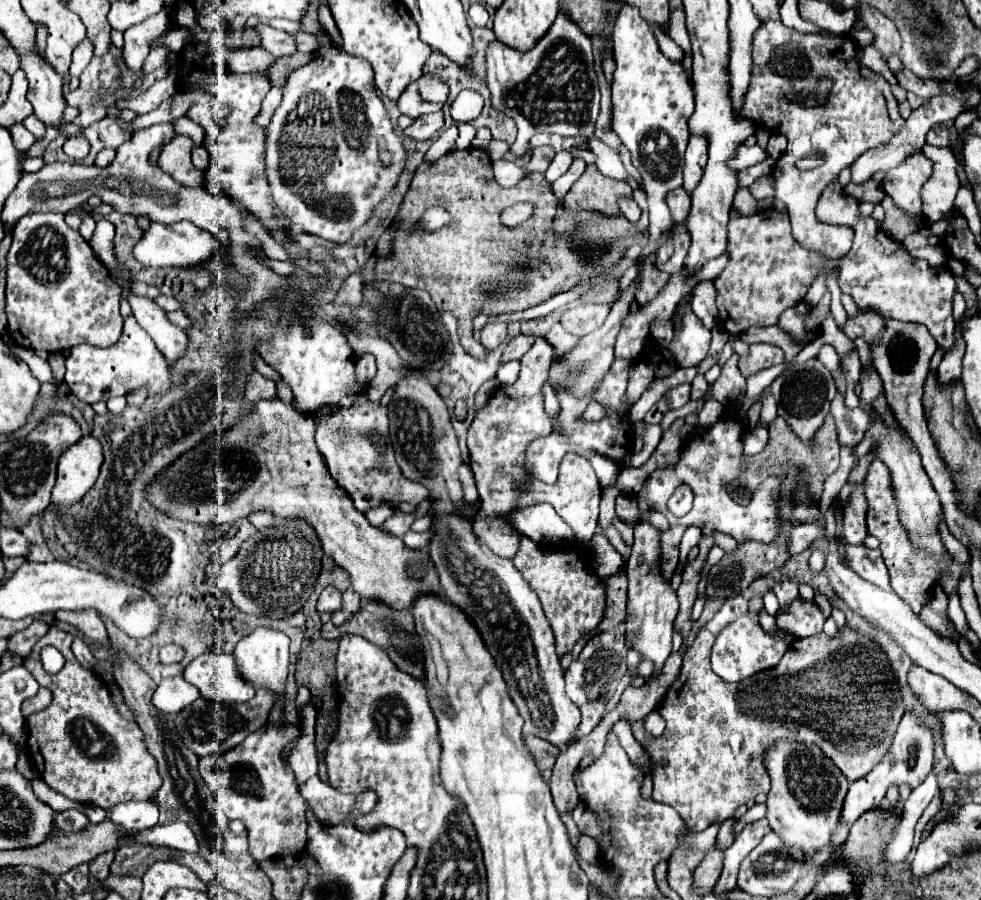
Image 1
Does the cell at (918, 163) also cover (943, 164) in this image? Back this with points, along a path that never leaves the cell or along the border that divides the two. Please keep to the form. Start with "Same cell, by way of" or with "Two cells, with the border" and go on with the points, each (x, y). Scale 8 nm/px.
Two cells, with the border (922, 151), (933, 162), (932, 177), (924, 184), (924, 187), (921, 191), (923, 215), (925, 216), (925, 219), (923, 221)

